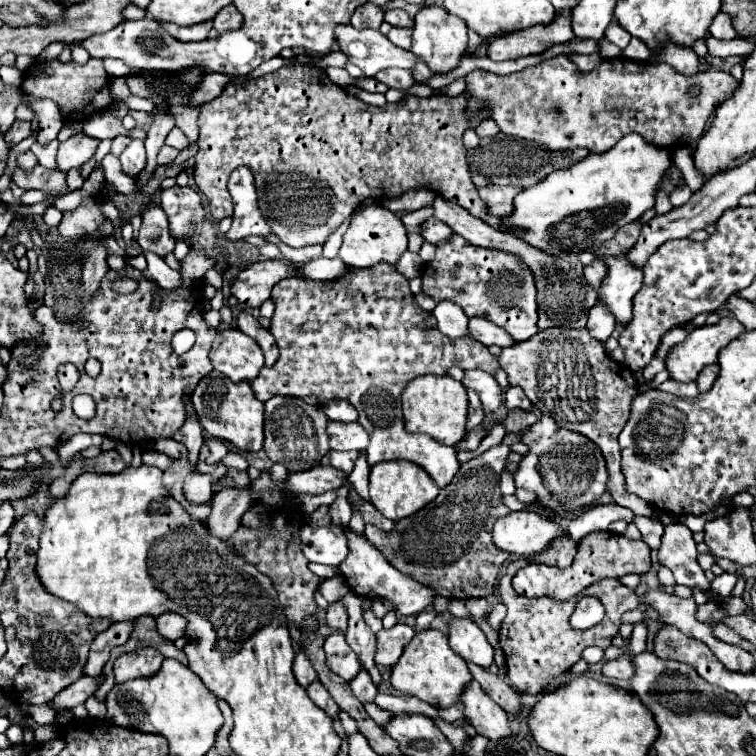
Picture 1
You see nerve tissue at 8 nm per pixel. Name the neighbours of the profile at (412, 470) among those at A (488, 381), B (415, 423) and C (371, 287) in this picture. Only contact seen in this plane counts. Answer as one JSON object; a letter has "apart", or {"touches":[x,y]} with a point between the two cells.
{"A":"apart","B":"apart","C":{"touches":[414,463]}}

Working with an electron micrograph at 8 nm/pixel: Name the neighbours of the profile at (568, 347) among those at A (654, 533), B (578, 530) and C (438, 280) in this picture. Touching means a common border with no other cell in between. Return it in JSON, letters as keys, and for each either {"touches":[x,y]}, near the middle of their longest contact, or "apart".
{"A":{"touches":[647,517]},"B":{"touches":[625,507]},"C":{"touches":[529,337]}}

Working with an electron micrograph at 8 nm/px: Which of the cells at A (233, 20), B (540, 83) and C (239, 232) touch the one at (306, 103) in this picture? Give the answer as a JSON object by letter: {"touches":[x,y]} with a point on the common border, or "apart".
{"A":"apart","B":{"touches":[466,101]},"C":{"touches":[255,192]}}

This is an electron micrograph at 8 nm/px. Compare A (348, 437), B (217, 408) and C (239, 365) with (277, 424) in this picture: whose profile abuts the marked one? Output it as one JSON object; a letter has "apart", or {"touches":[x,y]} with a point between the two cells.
{"A":{"touches":[328,436]},"B":{"touches":[263,425]},"C":"apart"}

